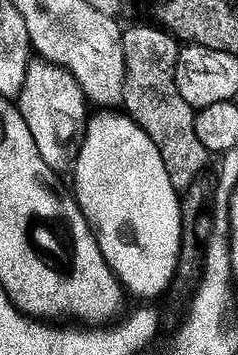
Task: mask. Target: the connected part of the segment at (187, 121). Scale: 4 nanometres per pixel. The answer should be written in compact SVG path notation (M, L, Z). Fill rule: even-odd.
M142 23L139 27L126 27L122 33L122 44L124 45L124 85L122 86L122 102L121 106L124 108L125 114L129 115L131 119L134 120L136 125L140 125L140 129L144 129L144 133L148 133L148 137L152 137L152 141L156 145L156 149L160 149L160 158L164 161L164 169L168 169L168 181L172 181L172 185L179 189L185 189L186 186L189 185L190 182L193 181L194 178L197 177L198 174L201 173L202 170L206 167L206 159L208 159L208 152L204 149L204 145L200 145L200 141L196 138L196 125L194 124L194 113L195 108L192 108L188 105L188 101L184 101L184 97L180 97L180 89L176 89L176 77L174 76L174 66L176 65L176 61L178 60L178 49L180 46L179 40L175 39L173 35L170 34L169 31L163 29L161 26L153 25L154 27L149 27L148 24Z

